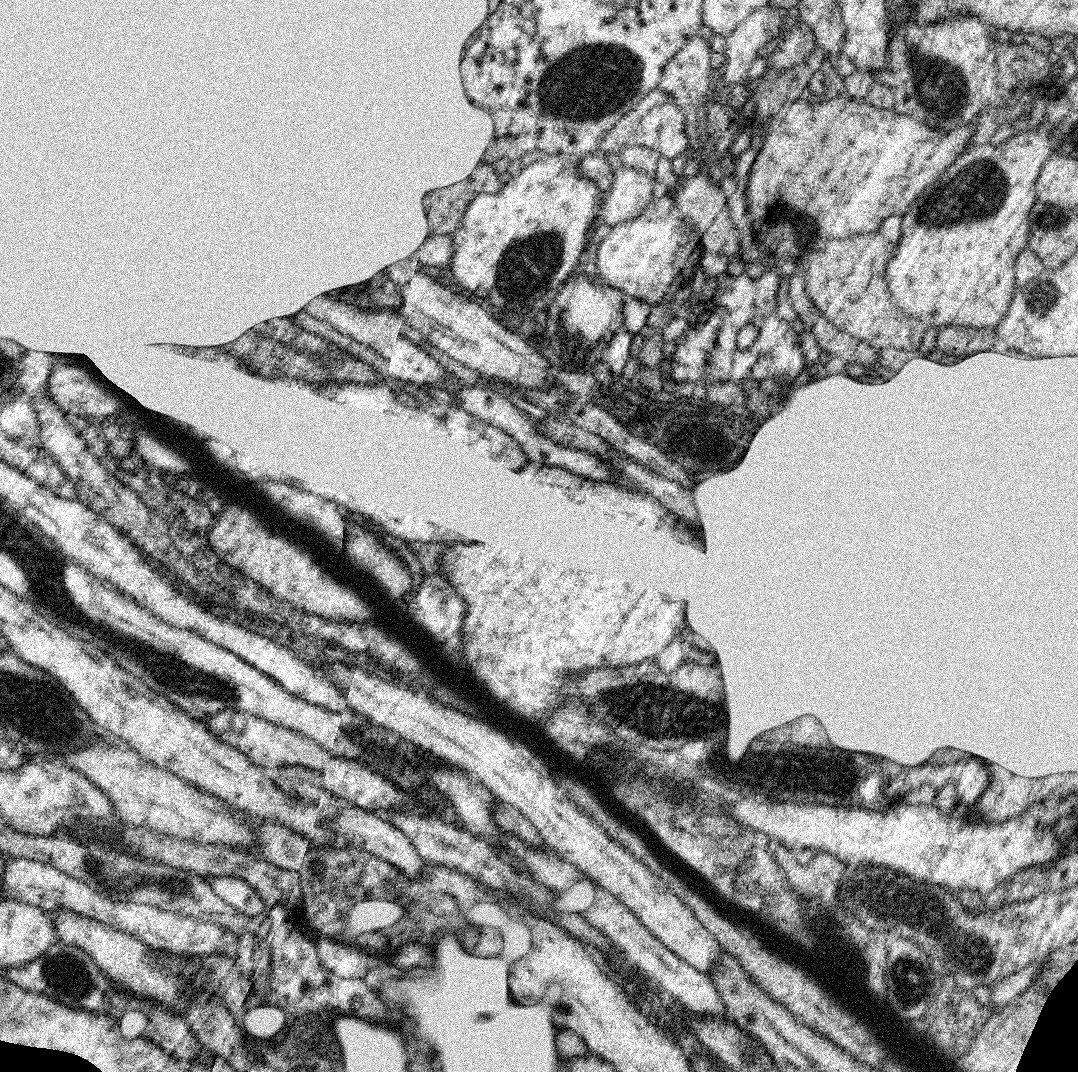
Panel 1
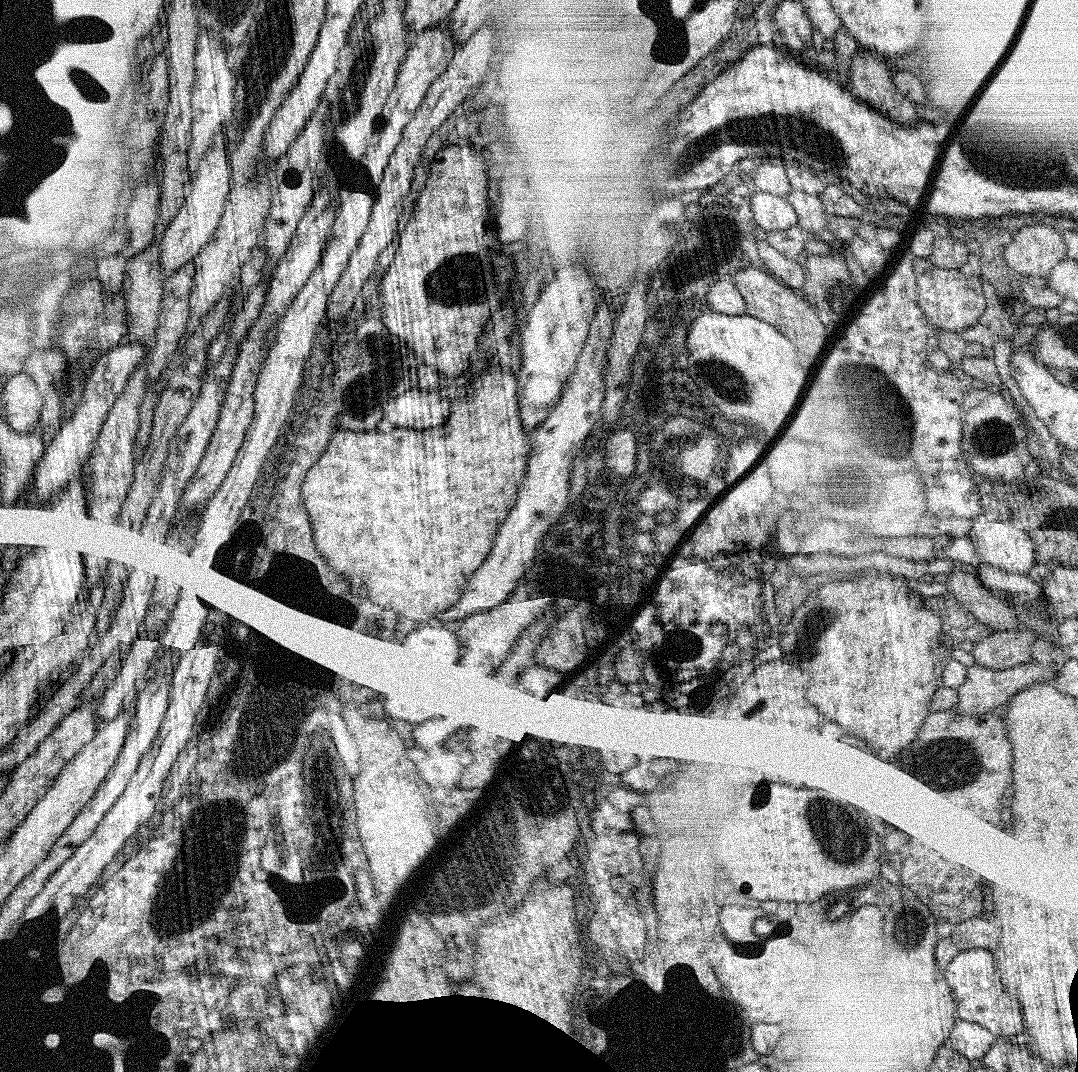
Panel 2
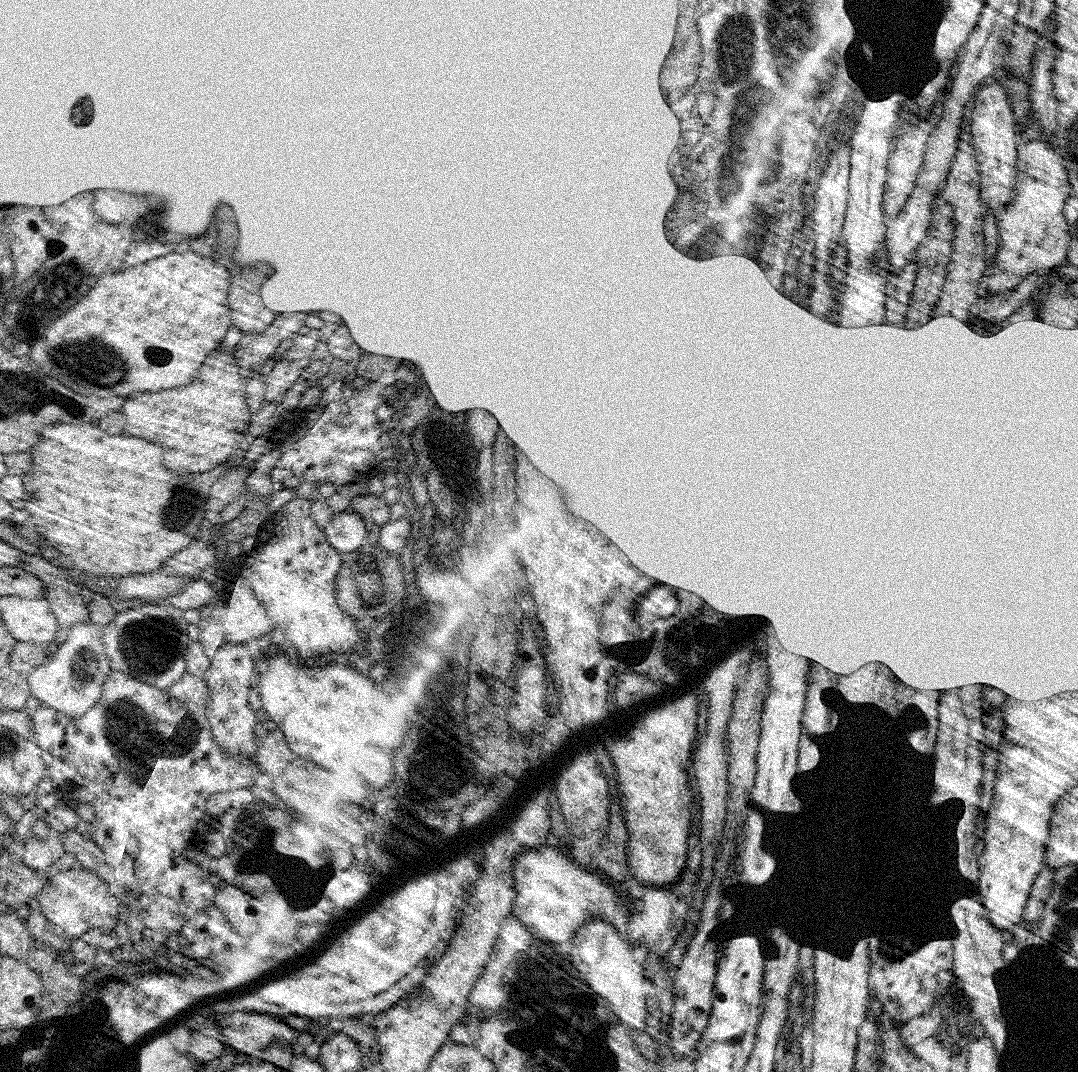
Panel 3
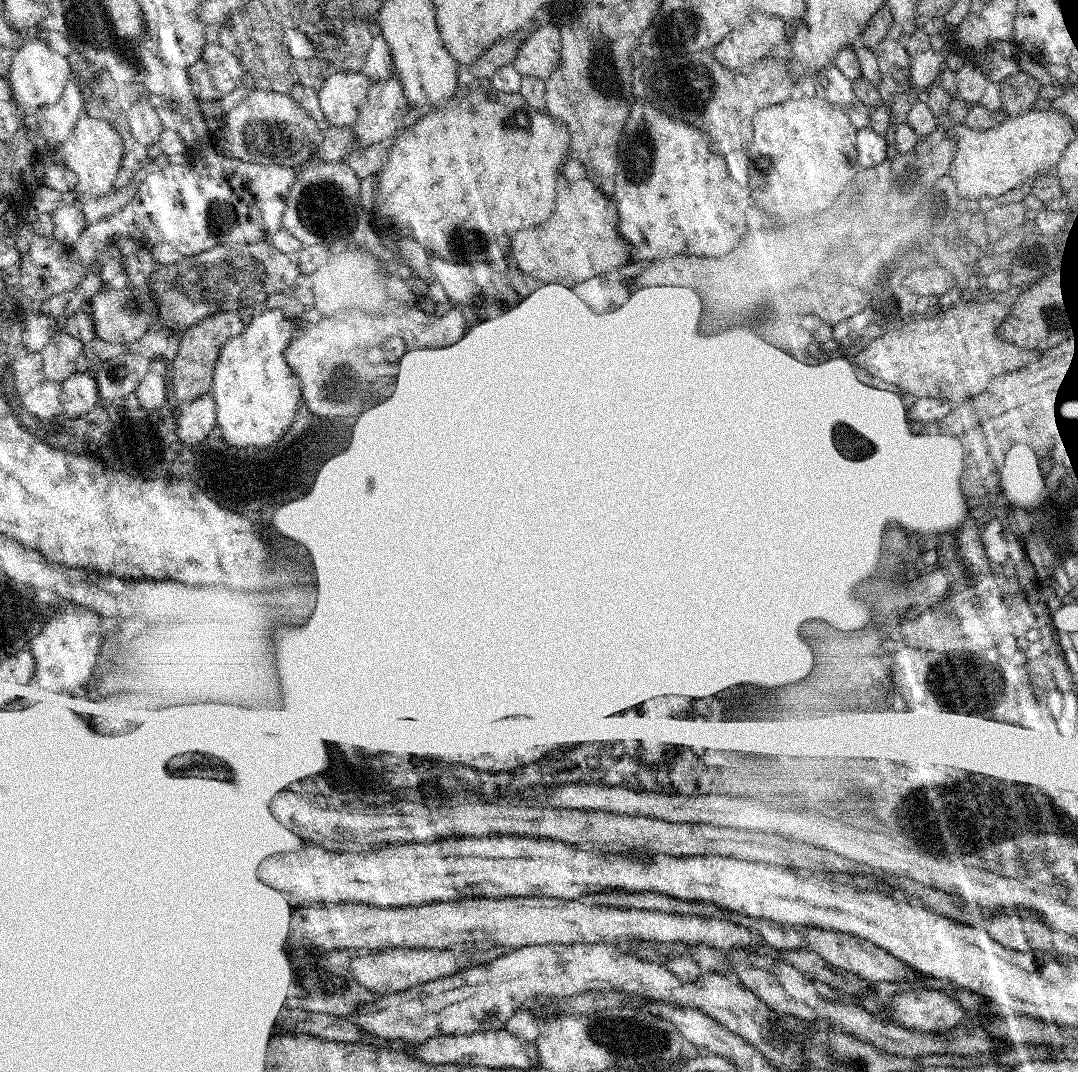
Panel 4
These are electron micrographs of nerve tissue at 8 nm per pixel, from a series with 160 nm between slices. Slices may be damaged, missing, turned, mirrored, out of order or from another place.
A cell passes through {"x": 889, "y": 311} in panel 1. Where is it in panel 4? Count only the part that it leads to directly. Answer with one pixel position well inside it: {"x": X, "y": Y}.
{"x": 579, "y": 243}

